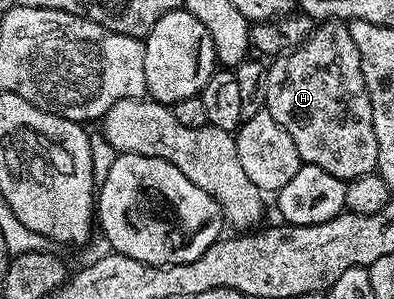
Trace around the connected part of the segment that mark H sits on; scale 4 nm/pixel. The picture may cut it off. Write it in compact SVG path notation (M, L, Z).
M320 21L297 49L274 59L267 66L265 100L265 108L273 120L293 136L300 163L325 168L329 176L344 180L376 173L377 136L373 133L373 104L369 104L365 76L361 76L361 56L353 45L353 36L349 36L346 21Z

